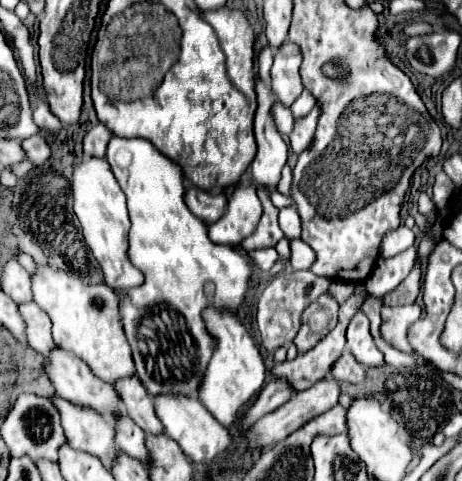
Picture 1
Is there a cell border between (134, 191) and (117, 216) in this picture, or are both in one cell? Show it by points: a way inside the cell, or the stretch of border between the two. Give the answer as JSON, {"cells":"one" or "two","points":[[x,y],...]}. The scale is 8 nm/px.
{"cells":"two","points":[[106,158],[126,197],[126,206],[128,207],[128,216],[131,222],[128,232],[127,257],[131,265],[134,265],[136,268]]}

